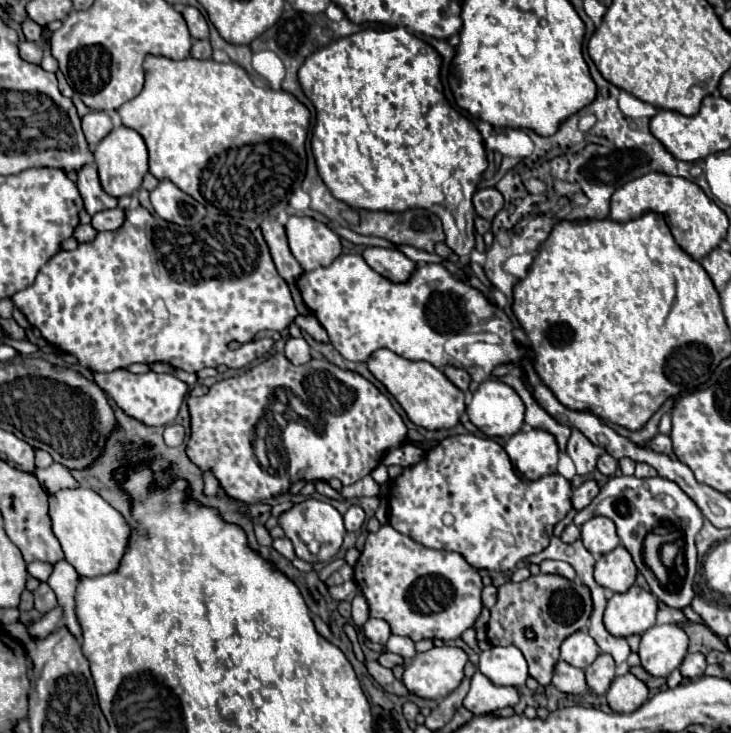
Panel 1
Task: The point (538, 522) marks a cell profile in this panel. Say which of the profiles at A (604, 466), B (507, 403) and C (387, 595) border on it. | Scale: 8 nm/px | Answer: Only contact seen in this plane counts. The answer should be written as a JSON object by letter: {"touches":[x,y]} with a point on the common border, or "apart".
{"A":"apart","B":{"touches":[489,436]},"C":{"touches":[432,547]}}

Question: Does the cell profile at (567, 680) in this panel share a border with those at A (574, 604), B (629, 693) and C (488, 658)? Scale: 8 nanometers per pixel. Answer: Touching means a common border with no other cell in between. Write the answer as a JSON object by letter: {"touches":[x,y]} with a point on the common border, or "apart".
{"A":{"touches":[554,671]},"B":"apart","C":"apart"}

